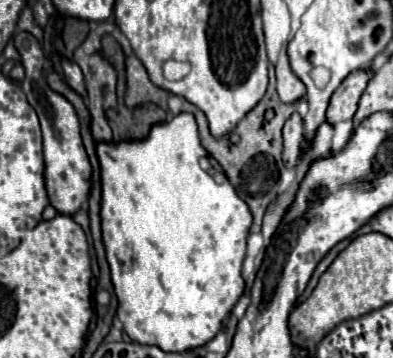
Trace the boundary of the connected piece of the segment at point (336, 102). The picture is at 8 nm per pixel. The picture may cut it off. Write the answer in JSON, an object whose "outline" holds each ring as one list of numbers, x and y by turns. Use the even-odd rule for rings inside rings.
{"outline":[[356,71,352,75,348,75,348,79,344,79,344,83,340,83,340,87,332,93,328,111,326,111,326,121,336,125,338,121,350,121,356,113,356,105,358,99,362,95,362,91,366,89,368,79,372,77,372,71]]}

